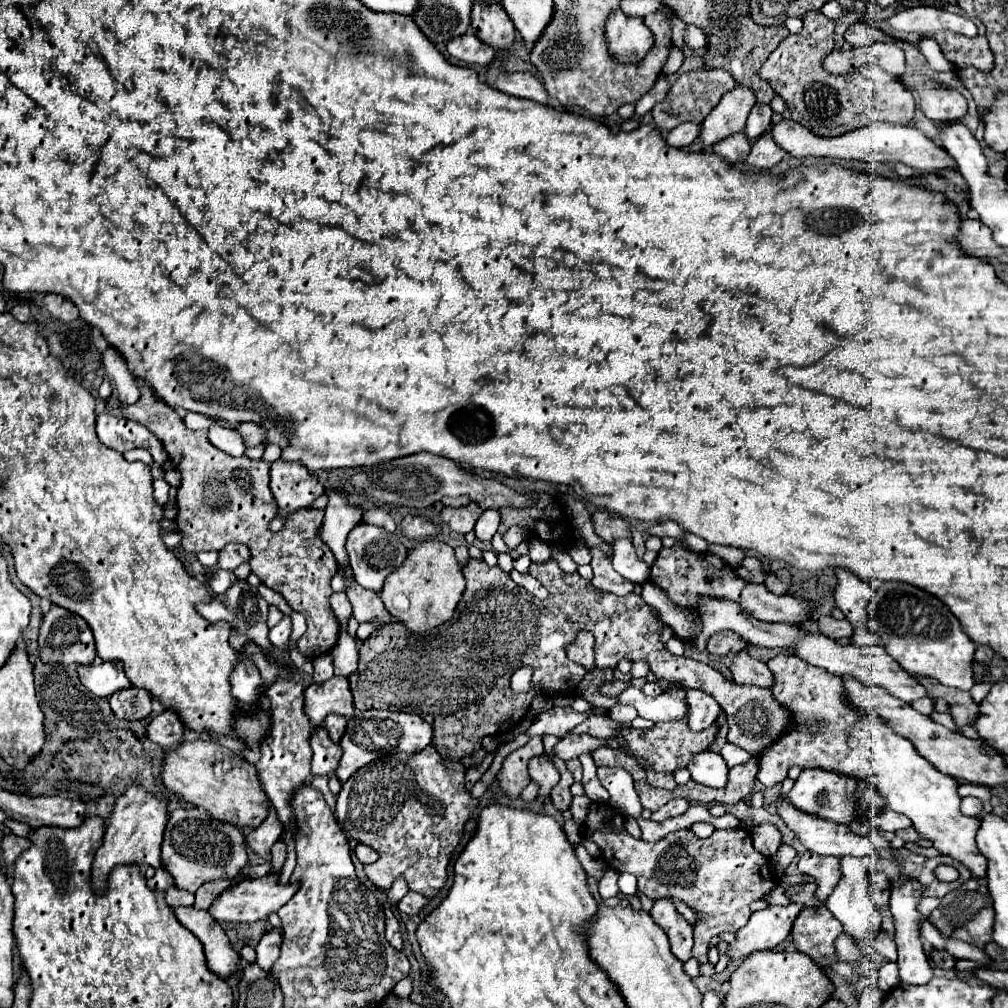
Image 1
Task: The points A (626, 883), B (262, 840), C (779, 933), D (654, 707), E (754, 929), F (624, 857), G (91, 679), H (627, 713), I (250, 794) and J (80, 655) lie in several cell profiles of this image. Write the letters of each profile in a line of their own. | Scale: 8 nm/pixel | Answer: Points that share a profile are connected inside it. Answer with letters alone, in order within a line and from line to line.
A
B
C E
D
F
G
H
I
J

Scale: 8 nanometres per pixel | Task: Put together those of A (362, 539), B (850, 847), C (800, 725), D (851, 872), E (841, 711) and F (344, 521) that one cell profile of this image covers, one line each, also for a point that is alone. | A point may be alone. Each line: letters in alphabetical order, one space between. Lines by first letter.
A
B
C E
D
F

